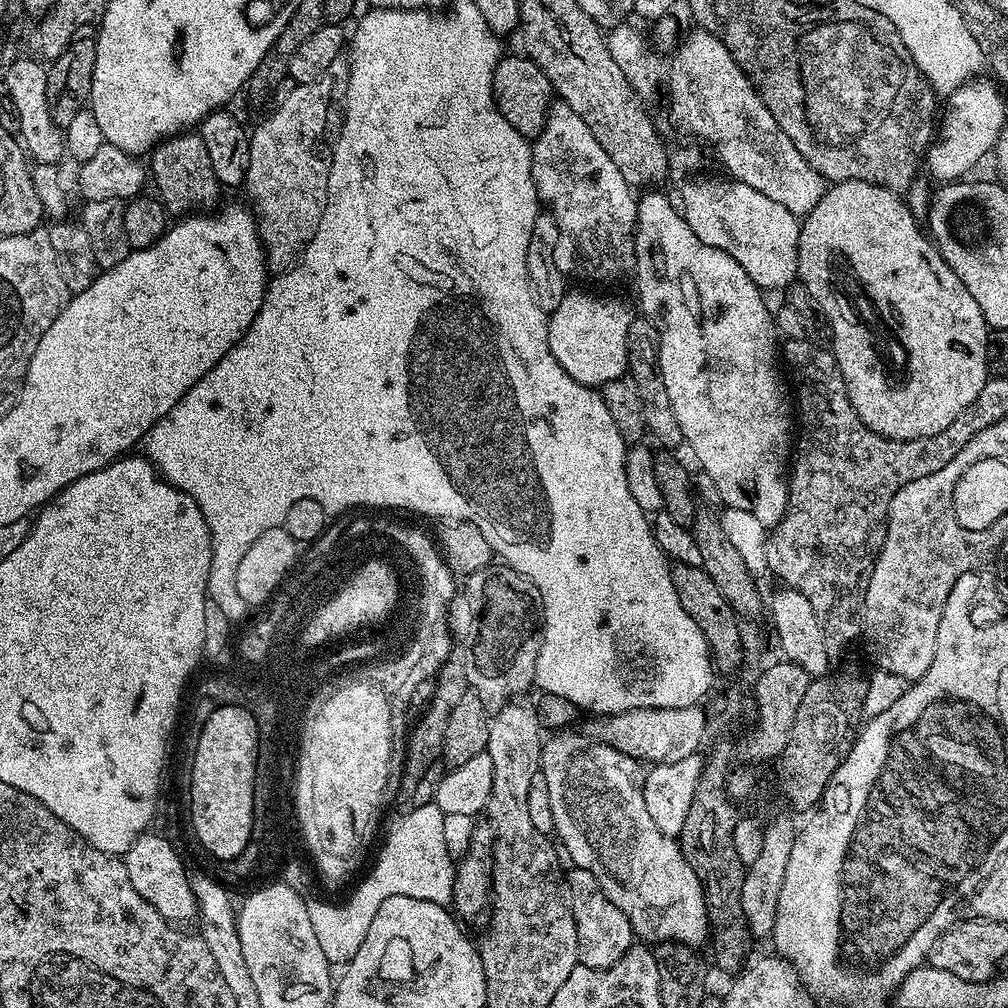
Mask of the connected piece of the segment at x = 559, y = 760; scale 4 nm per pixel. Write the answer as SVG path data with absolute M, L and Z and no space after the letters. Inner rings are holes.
M564 730L553 735L556 736L553 740L545 739L540 753L542 775L546 778L546 786L550 786L550 806L556 823L554 836L559 847L566 856L568 851L575 867L590 870L590 874L600 880L606 898L610 898L610 902L614 902L614 906L626 914L633 937L640 939L641 936L644 939L641 941L652 946L671 942L689 944L691 948L699 949L700 944L707 945L710 921L704 884L698 874L694 874L690 862L686 862L679 843L658 830L650 818L643 797L646 772L641 761L591 740L587 734L575 736L574 733Z

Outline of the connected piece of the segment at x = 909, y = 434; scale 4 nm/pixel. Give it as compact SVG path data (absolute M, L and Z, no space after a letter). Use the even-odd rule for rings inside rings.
M841 179L841 184L836 184L827 189L824 197L810 210L806 219L800 226L798 238L798 280L808 291L808 296L824 311L828 324L832 327L832 344L830 350L836 355L838 370L842 370L842 378L846 382L846 390L858 418L870 430L874 430L879 436L885 436L891 440L913 440L914 438L930 438L934 434L942 434L966 406L982 394L982 386L990 378L988 371L988 359L986 358L986 346L988 345L988 323L984 320L982 310L978 310L978 302L962 286L958 274L950 270L950 266L942 258L942 254L936 249L935 243L927 235L920 233L922 224L919 219L913 217L912 211L902 199L901 193L884 188L880 184L871 184L865 180Z

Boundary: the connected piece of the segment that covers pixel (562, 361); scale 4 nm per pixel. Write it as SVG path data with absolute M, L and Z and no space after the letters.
M570 290L548 317L547 341L550 342L553 360L565 375L588 387L602 388L606 382L614 381L627 373L629 326L634 312L624 301Z

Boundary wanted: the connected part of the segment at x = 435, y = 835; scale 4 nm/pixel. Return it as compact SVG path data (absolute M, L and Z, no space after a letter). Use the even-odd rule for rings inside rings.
M435 802L419 804L407 809L401 815L404 817L389 830L372 873L357 886L356 893L345 904L327 904L316 896L304 896L310 926L314 926L318 946L322 946L322 954L326 954L329 965L343 966L358 954L358 946L362 946L362 938L366 938L366 930L370 930L370 922L374 922L374 914L378 914L378 906L382 906L386 898L413 896L435 904L451 905L456 864L446 848L445 815Z

